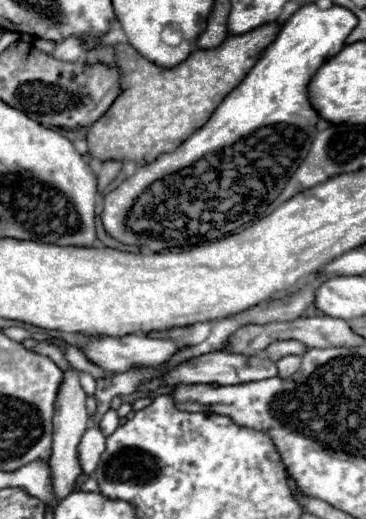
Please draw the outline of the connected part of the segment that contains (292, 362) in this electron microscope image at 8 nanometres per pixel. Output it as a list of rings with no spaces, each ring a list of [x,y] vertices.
[[[293,354],[293,356],[285,356],[277,362],[277,370],[279,370],[279,376],[281,378],[287,378],[287,376],[293,376],[297,370],[299,370],[299,364],[301,364],[301,356],[299,354]]]

